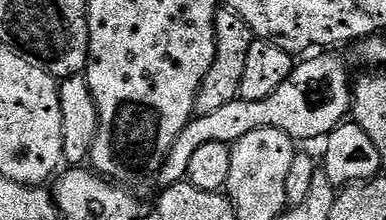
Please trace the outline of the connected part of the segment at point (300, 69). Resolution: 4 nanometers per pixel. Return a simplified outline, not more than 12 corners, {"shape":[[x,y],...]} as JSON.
{"shape":[[337,58],[298,61],[267,100],[194,116],[159,175],[186,181],[202,144],[259,128],[324,139],[346,121],[351,77]]}

